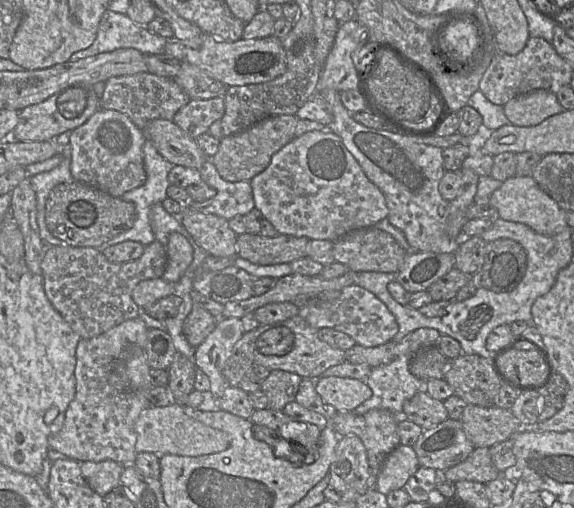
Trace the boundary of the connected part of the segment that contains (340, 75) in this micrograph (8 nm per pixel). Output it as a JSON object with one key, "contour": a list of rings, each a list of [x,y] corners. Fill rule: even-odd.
{"contour":[[[356,18],[341,23],[333,46],[316,85],[315,94],[334,89],[337,92],[355,90],[359,92],[359,83],[352,53],[369,41],[367,28]]]}

